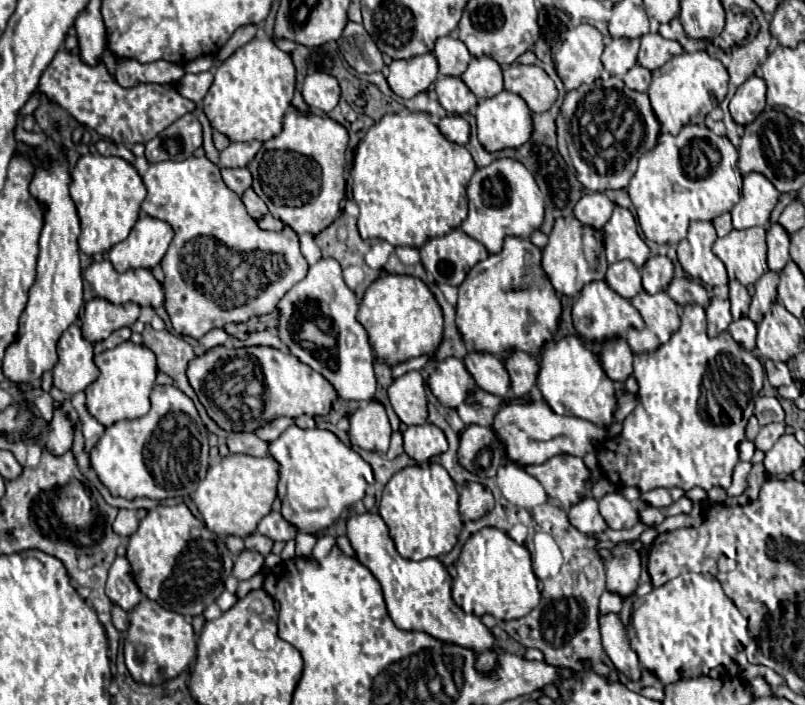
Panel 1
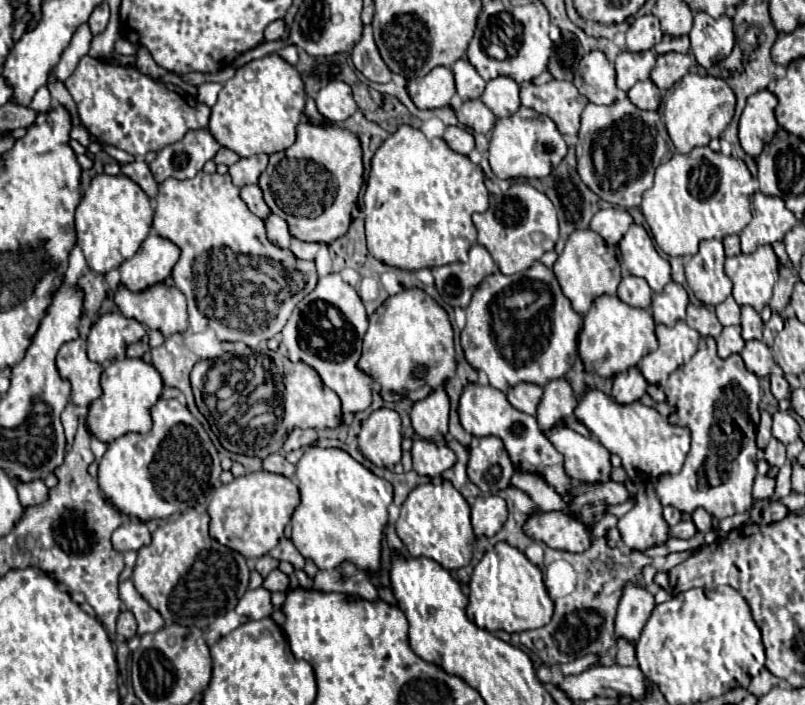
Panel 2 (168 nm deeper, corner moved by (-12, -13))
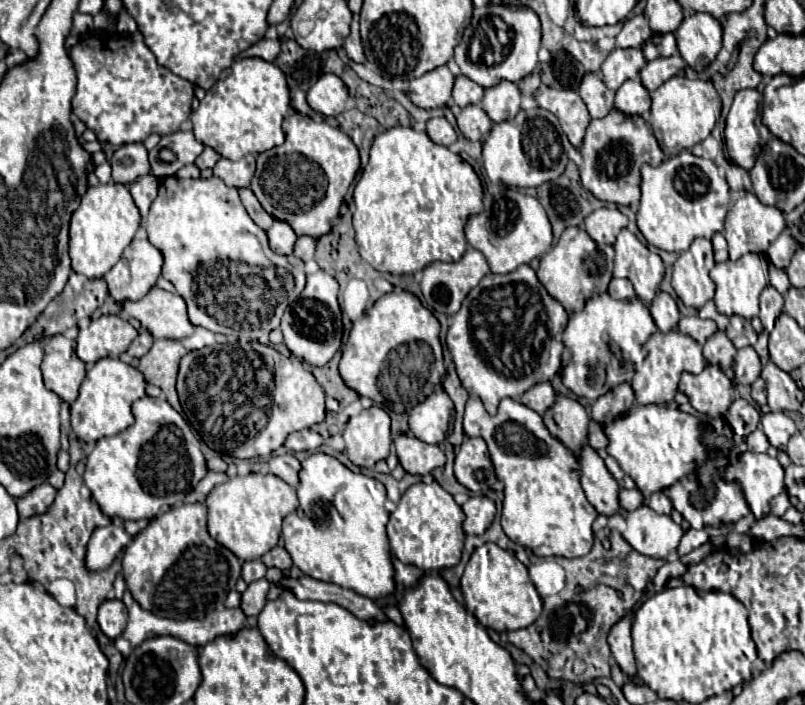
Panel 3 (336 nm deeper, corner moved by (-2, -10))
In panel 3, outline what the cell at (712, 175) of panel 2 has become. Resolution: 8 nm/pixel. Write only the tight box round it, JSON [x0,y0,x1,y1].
[637,152,729,252]

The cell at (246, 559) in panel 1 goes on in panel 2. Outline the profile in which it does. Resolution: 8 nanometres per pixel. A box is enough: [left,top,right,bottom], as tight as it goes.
[263,569,289,591]

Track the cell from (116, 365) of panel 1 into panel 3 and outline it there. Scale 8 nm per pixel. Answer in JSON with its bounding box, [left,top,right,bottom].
[71,358,145,442]

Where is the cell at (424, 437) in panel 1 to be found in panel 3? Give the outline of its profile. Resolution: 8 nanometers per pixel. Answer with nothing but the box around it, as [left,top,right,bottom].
[395,436,445,474]

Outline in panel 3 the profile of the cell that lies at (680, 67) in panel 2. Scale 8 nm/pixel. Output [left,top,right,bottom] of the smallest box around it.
[641,54,685,92]

